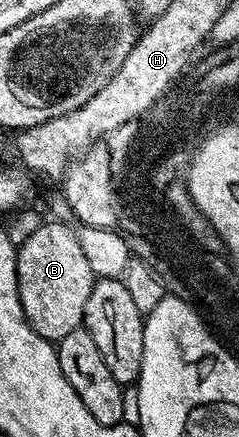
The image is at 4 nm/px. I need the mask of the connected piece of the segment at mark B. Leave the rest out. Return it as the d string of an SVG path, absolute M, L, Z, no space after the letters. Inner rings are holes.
M48 222L41 223L38 230L34 230L34 234L30 234L30 238L26 238L26 242L22 242L16 249L16 273L18 274L18 294L22 302L22 310L26 314L28 324L38 333L42 338L58 342L62 338L66 338L66 334L70 334L70 330L81 327L84 323L84 311L86 310L86 302L92 293L92 286L94 283L94 275L90 268L90 264L86 260L85 254L82 252L82 246L79 245L79 238L77 236L77 229L67 228L64 224L48 224Z

